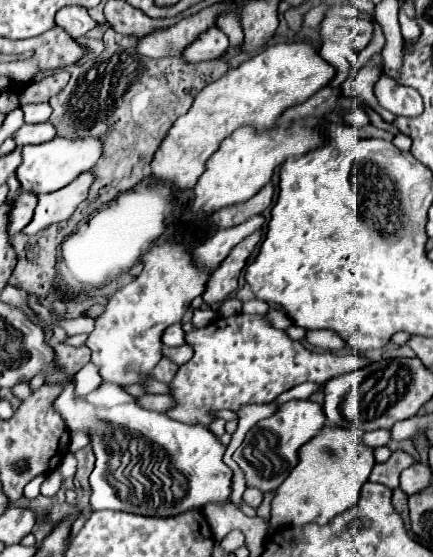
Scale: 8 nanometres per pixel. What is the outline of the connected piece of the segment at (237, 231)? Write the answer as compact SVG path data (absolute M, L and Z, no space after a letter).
M250 217L250 221L244 221L242 225L234 225L230 229L220 229L214 237L210 237L208 241L204 241L202 245L198 245L194 249L194 257L200 261L200 265L208 265L210 271L214 271L224 259L226 255L232 251L234 245L238 245L242 239L246 239L248 235L252 235L254 231L258 231L264 223L264 217Z

